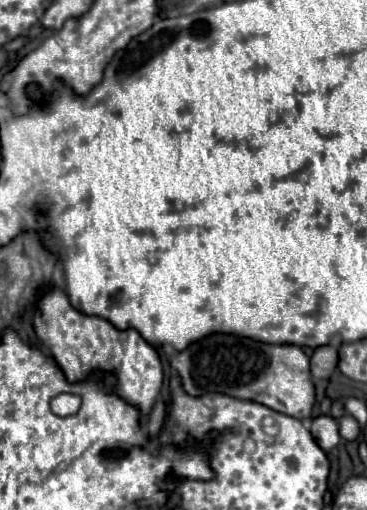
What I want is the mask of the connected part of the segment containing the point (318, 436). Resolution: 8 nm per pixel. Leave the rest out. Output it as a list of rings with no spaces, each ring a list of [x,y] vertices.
[[[321,414],[317,418],[313,418],[311,422],[311,434],[313,438],[317,440],[317,444],[329,452],[333,446],[339,444],[339,430],[337,430],[337,420],[327,416],[327,414]]]

